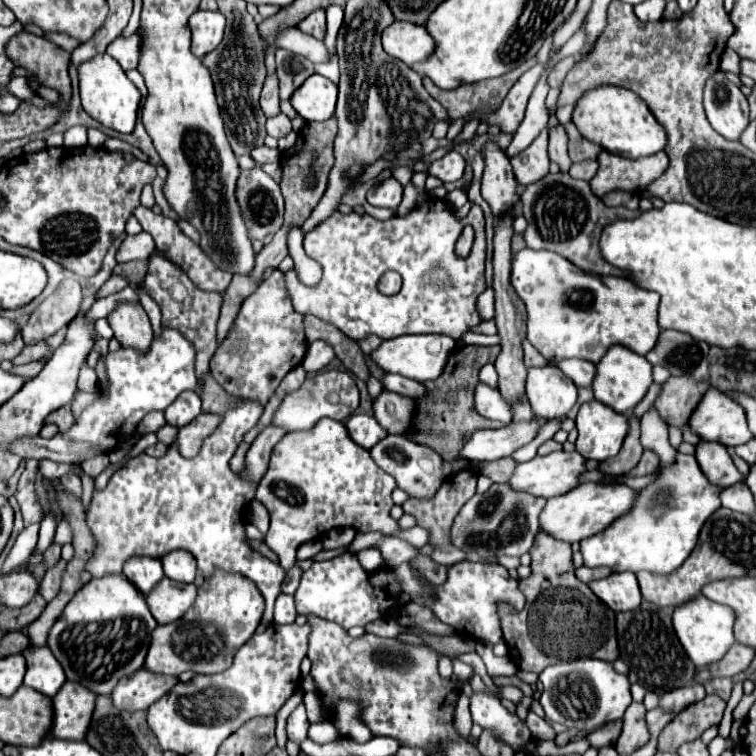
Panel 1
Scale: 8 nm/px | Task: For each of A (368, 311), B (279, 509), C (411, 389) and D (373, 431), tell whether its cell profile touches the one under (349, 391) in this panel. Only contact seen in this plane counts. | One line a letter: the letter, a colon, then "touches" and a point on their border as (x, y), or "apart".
A: apart
B: touches (315, 424)
C: apart
D: touches (349, 416)

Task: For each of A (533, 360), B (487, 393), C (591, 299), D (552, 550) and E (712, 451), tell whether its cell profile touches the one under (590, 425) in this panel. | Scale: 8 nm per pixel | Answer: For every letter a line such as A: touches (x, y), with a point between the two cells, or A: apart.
A: apart
B: apart
C: apart
D: apart
E: apart

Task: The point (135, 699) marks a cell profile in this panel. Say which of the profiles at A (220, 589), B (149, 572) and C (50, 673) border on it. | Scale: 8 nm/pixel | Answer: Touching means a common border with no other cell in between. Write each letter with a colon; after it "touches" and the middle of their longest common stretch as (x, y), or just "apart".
A: touches (160, 674)
B: apart
C: apart

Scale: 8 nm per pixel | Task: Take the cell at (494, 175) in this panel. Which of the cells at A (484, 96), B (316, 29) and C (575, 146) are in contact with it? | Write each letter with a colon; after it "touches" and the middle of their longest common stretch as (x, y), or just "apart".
A: apart
B: apart
C: apart

